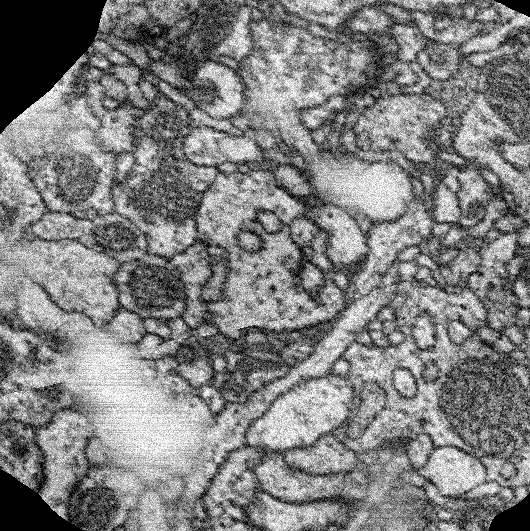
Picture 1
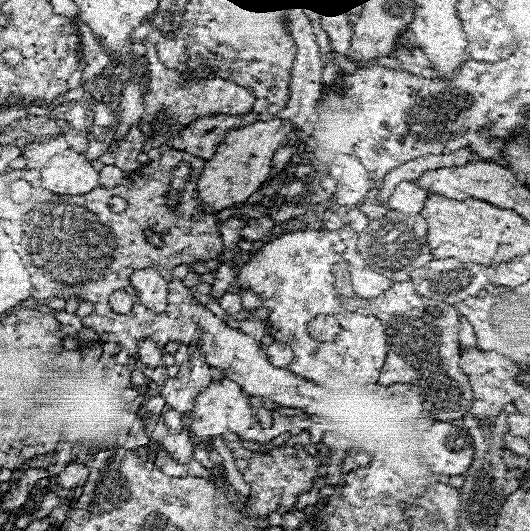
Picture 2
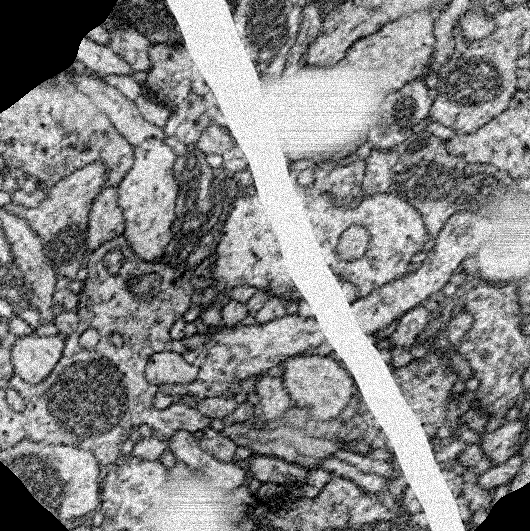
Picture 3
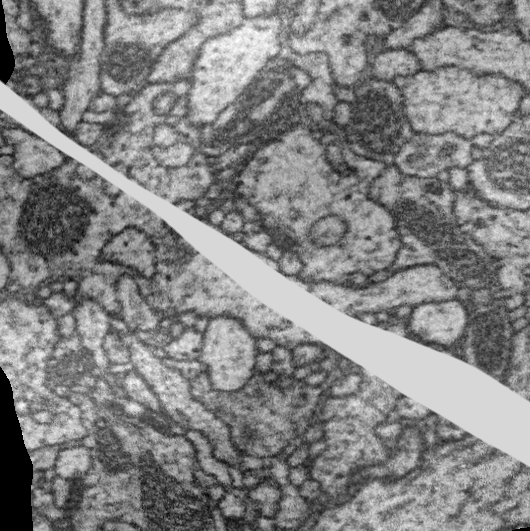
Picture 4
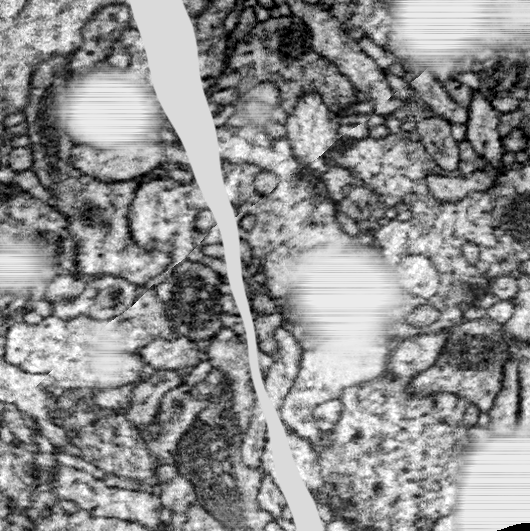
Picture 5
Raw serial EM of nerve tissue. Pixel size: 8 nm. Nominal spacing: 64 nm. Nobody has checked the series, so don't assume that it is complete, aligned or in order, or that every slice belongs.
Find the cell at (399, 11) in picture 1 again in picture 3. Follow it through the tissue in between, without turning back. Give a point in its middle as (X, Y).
(498, 475)

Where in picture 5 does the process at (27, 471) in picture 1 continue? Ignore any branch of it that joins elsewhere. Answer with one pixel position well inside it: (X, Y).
(38, 480)

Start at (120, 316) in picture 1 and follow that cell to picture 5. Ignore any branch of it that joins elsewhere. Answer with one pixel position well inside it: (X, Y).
(172, 354)

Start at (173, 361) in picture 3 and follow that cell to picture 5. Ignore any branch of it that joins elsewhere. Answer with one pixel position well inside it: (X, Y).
(452, 189)

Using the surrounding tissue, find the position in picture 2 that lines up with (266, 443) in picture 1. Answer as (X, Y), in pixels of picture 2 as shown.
(257, 127)

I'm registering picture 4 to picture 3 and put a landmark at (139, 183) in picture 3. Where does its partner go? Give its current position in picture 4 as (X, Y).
(224, 52)

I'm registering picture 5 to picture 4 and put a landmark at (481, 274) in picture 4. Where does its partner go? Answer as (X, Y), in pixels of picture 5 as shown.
(48, 172)

